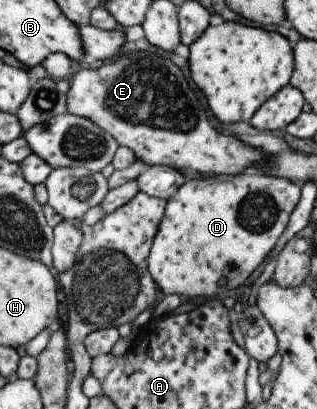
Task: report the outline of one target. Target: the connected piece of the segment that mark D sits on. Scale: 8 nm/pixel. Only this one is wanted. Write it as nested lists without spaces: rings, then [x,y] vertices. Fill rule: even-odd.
[[[258,172],[258,174],[236,174],[236,176],[212,176],[212,178],[196,176],[188,178],[187,182],[184,182],[180,188],[177,188],[174,195],[166,201],[162,220],[160,220],[158,224],[158,230],[156,230],[154,238],[152,238],[150,251],[146,258],[148,273],[152,281],[158,286],[158,290],[160,290],[164,296],[176,294],[188,298],[212,299],[212,296],[217,296],[217,298],[220,299],[225,296],[228,290],[239,289],[241,285],[245,287],[246,283],[244,282],[249,278],[250,274],[256,270],[256,266],[266,258],[266,254],[274,248],[276,240],[278,240],[282,232],[284,232],[284,227],[288,222],[290,213],[294,210],[299,200],[300,191],[301,188],[297,184],[292,184],[292,182],[282,180],[282,178],[262,176],[260,172]]]

